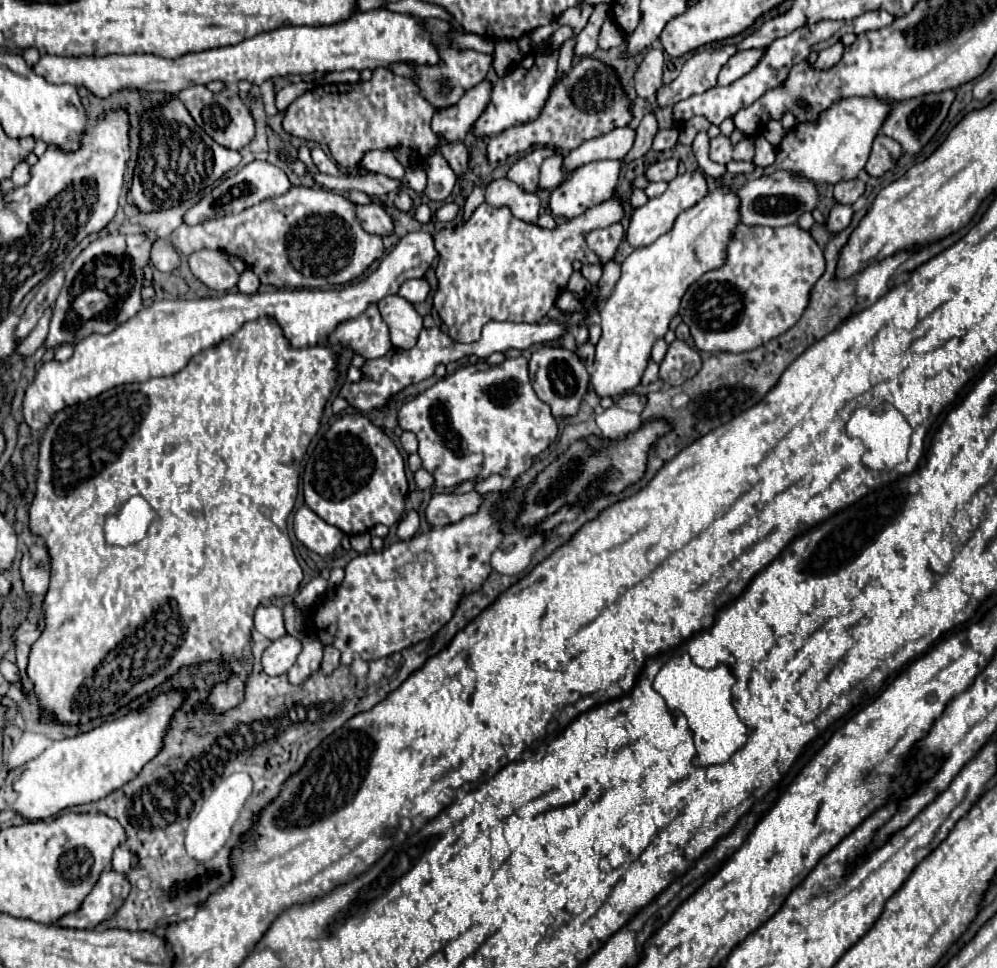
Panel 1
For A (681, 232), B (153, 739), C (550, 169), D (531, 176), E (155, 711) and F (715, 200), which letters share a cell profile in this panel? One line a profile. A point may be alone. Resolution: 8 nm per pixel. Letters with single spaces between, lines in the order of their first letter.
A F
B E
C
D

